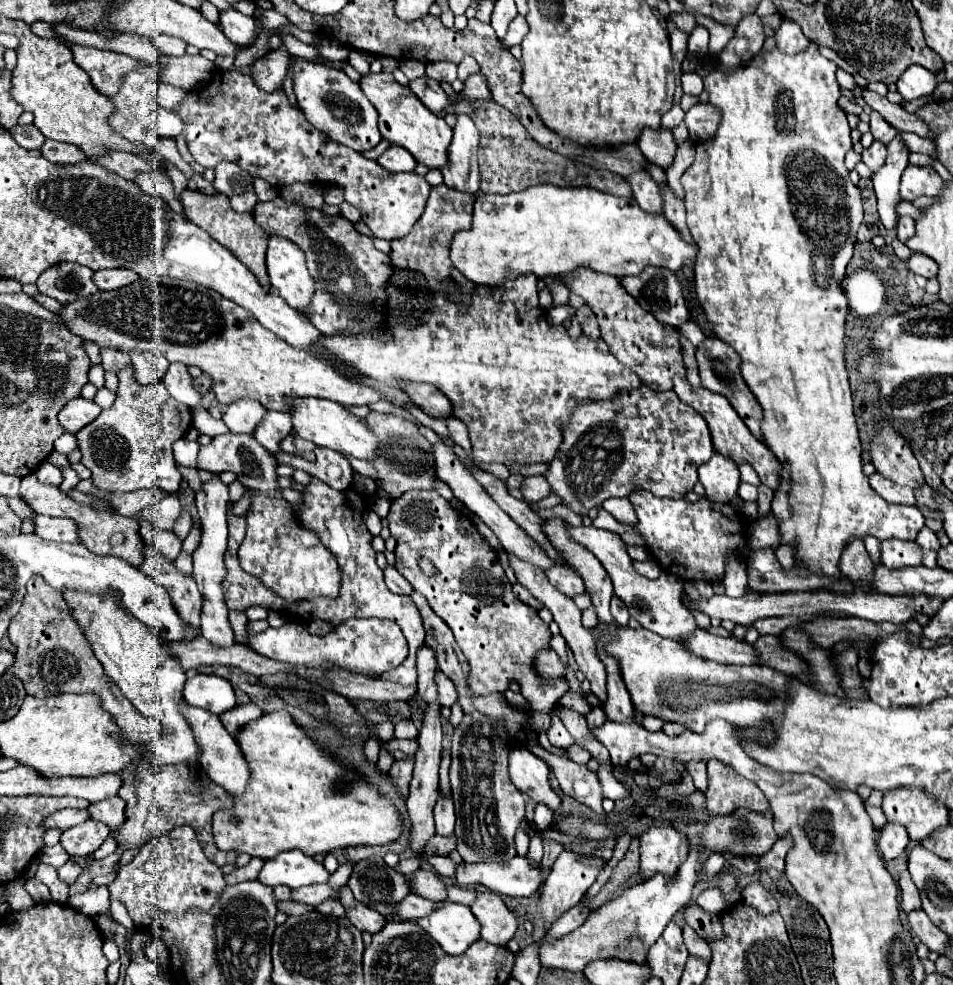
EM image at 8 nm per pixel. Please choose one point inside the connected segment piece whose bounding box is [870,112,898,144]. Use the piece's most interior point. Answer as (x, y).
(881, 131)

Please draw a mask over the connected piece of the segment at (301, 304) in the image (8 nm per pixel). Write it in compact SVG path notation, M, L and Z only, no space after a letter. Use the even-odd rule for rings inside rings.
M268 236L266 268L270 286L292 308L302 310L310 304L314 282L306 268L306 260L300 248L282 236Z

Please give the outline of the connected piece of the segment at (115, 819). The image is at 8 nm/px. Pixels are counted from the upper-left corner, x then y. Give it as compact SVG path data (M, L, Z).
M114 796L110 800L100 800L98 804L90 804L88 812L92 820L102 820L112 828L112 834L116 834L116 830L124 822L124 806L126 806L124 800Z

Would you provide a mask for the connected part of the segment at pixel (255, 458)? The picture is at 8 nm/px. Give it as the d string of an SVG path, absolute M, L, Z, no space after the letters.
M224 434L216 436L210 448L200 446L198 458L250 458L250 472L238 474L238 482L250 492L250 508L246 510L246 538L238 548L238 560L242 570L254 574L274 594L286 602L312 600L318 596L336 598L340 592L340 568L328 548L310 532L298 524L292 506L282 498L276 474L276 458L270 456L254 436L246 434Z

